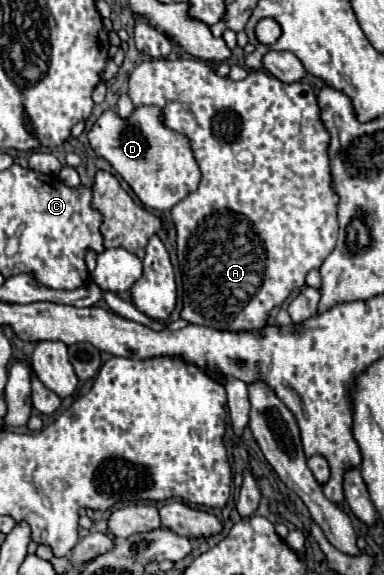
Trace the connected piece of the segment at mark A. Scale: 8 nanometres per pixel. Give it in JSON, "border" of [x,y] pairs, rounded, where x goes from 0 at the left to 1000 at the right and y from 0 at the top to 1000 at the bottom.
{"border":[[[409,103],[409,106],[378,106],[367,110],[341,130],[336,130],[336,169],[352,186],[372,183],[409,183],[419,186],[419,210],[430,221],[482,231],[482,238],[497,249],[503,270],[523,294],[523,318],[508,336],[482,343],[471,353],[461,353],[445,363],[445,377],[461,398],[461,447],[466,447],[466,468],[477,478],[477,541],[471,551],[492,562],[581,572],[581,576],[648,576],[648,572],[680,572],[695,565],[695,548],[716,530],[732,530],[758,506],[773,506],[794,499],[794,478],[799,471],[836,464],[846,447],[867,437],[878,423],[878,339],[862,329],[862,301],[857,301],[857,231],[846,228],[836,207],[831,207],[831,183],[815,155],[799,144],[732,144],[711,130],[690,123],[654,123],[643,137],[633,141],[602,141],[596,134],[576,134],[555,120],[560,113],[544,113],[539,106],[518,103]]]}

